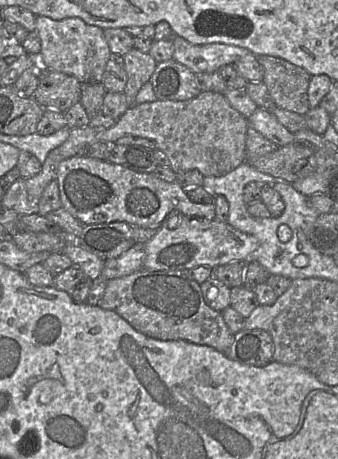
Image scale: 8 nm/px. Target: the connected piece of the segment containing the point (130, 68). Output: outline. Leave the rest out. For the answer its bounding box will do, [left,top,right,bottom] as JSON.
[122,48,157,106]

